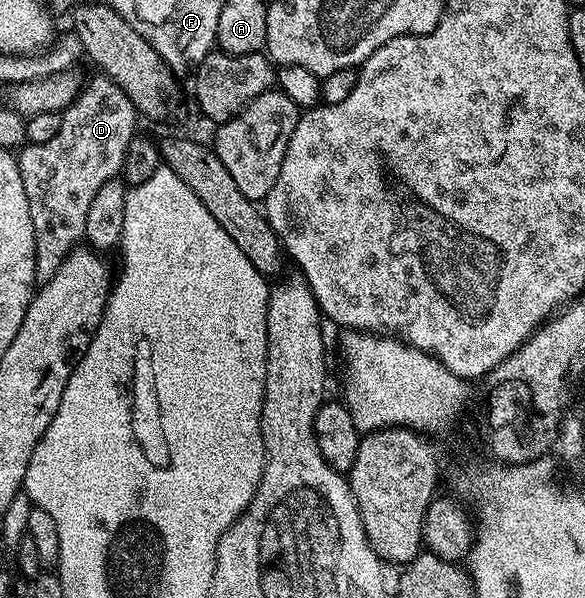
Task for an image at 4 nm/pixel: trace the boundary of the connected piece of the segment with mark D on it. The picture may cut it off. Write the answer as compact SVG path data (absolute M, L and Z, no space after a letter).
M96 73L95 78L89 77L82 83L82 90L73 100L71 106L62 111L63 119L61 120L61 129L58 130L57 136L53 136L53 140L47 141L46 144L27 144L18 151L17 161L19 171L21 172L21 184L25 184L25 200L29 200L29 216L33 220L33 236L35 237L35 277L40 283L48 282L57 272L57 268L61 268L64 260L71 255L71 251L76 249L84 241L83 233L85 232L85 216L89 216L89 204L93 204L93 196L97 196L97 191L101 188L101 184L105 184L109 180L120 177L123 169L123 161L125 160L125 152L129 148L129 140L136 137L135 118L137 119L137 111L133 100L129 100L129 96L125 96L125 92L121 92L121 88L117 88L117 84L107 77L106 74Z

